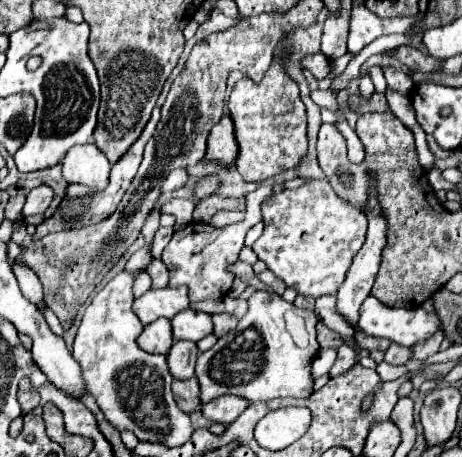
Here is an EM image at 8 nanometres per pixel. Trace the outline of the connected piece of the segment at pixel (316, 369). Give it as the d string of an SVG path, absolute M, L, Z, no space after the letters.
M320 349L318 357L314 359L314 365L312 365L312 377L318 379L322 375L326 375L330 371L330 367L334 365L336 361L336 349Z

